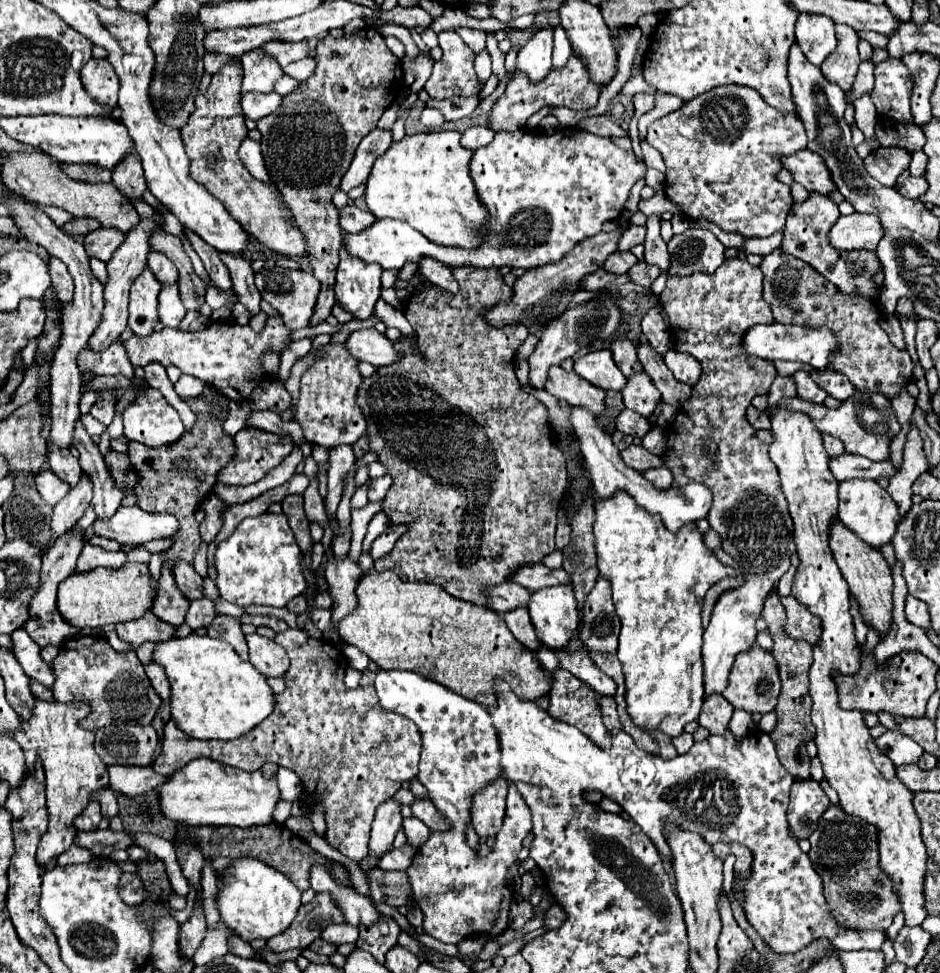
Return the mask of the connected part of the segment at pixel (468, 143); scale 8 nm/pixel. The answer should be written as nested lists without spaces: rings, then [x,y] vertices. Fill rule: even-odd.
[[[473,126],[469,130],[463,132],[463,138],[461,138],[461,144],[469,150],[477,150],[481,146],[487,146],[491,140],[493,140],[495,132],[491,132],[491,128],[485,128],[485,126]]]

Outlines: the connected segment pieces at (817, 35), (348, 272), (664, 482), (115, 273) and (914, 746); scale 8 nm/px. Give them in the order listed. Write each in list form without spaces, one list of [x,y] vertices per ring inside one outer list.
[[[799,14],[797,18],[797,44],[807,60],[821,66],[823,60],[837,48],[833,20],[819,14]]]
[[[345,246],[339,250],[341,262],[337,268],[335,296],[343,310],[351,312],[357,320],[373,316],[373,306],[381,292],[381,266],[349,258]]]
[[[667,466],[649,468],[649,470],[645,470],[645,472],[643,472],[643,476],[645,476],[649,482],[653,482],[657,488],[661,488],[661,490],[669,488],[669,486],[671,486],[671,482],[673,482],[673,474],[671,474],[671,470],[669,470]]]
[[[141,220],[133,230],[129,230],[125,242],[115,250],[113,258],[107,262],[107,284],[105,284],[105,310],[101,314],[101,326],[93,332],[93,338],[89,338],[91,350],[105,350],[105,346],[111,346],[119,340],[121,332],[127,328],[127,304],[129,304],[129,286],[133,284],[133,278],[141,274],[141,270],[147,268],[147,254],[151,250],[149,246],[149,234],[159,230],[159,222],[155,220]]]
[[[887,730],[883,736],[875,738],[875,744],[881,752],[887,754],[887,758],[891,758],[895,766],[913,764],[923,754],[921,746],[915,740],[911,740],[909,736],[901,734],[899,730]]]

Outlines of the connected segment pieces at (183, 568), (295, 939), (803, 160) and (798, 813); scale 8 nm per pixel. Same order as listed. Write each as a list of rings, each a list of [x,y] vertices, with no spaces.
[[[177,558],[173,562],[173,578],[179,586],[179,590],[189,598],[189,600],[199,600],[203,598],[203,578],[195,572],[193,564]]]
[[[319,892],[307,906],[301,906],[297,918],[293,920],[293,926],[285,930],[285,934],[279,934],[271,940],[267,940],[267,946],[273,952],[283,952],[291,948],[307,948],[315,938],[321,936],[321,930],[329,924],[343,924],[345,918],[335,906],[329,892]]]
[[[807,148],[791,156],[781,156],[781,166],[789,170],[793,180],[805,186],[809,192],[817,190],[819,194],[829,194],[835,190],[835,182],[831,180],[825,162],[821,160],[819,154]]]
[[[811,778],[793,782],[789,812],[787,812],[791,836],[795,840],[809,838],[809,834],[813,834],[813,830],[817,826],[817,820],[829,808],[829,804],[831,802],[825,796],[825,792],[821,790],[819,782],[811,780]]]

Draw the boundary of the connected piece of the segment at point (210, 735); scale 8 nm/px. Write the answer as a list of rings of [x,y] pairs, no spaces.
[[[195,632],[187,638],[171,638],[157,644],[153,660],[165,668],[171,682],[171,720],[191,738],[235,740],[259,726],[273,712],[275,694],[267,678],[221,640]]]

